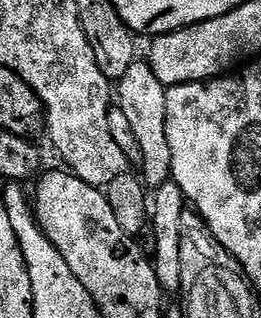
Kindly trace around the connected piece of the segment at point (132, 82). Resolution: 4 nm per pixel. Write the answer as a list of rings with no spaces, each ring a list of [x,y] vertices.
[[[143,59],[134,60],[123,77],[117,81],[115,97],[137,139],[143,157],[142,182],[156,189],[172,178],[171,151],[166,135],[166,87],[155,77],[153,68]]]

